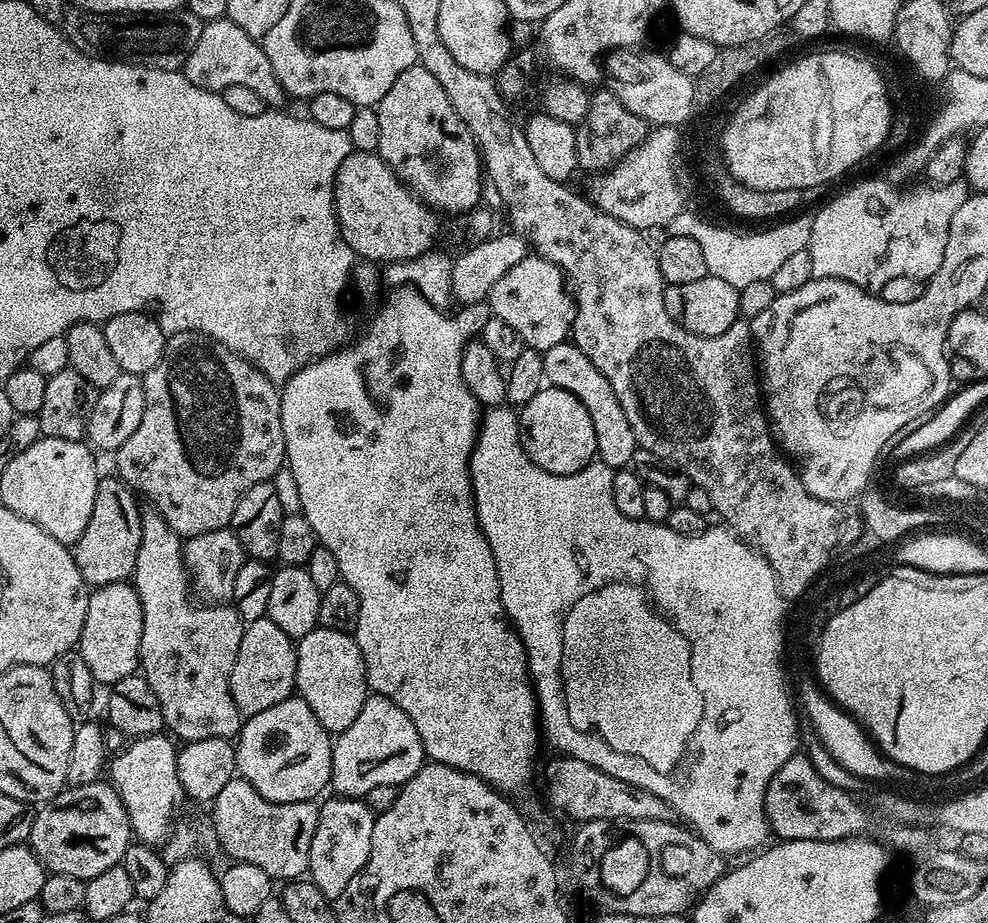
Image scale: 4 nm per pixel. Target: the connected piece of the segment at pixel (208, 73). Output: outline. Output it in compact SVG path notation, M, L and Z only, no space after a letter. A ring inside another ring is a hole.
M226 18L205 23L198 46L190 50L182 71L191 84L207 88L209 92L221 92L226 86L246 86L255 90L272 110L279 109L283 105L280 103L286 100L285 90L270 66L270 58L266 58L263 43Z

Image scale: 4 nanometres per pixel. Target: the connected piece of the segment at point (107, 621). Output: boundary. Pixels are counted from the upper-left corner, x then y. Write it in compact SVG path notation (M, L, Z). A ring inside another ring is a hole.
M131 583L107 584L89 595L86 622L82 626L78 651L86 666L90 666L90 674L94 674L97 685L111 686L122 678L137 675L143 617L142 602Z

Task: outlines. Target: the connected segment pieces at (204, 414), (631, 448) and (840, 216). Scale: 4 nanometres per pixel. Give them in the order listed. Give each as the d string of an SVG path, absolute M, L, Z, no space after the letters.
M173 332L165 339L164 353L150 371L145 372L143 377L144 393L146 394L146 410L142 410L142 423L122 446L114 454L116 460L115 475L128 483L133 492L139 494L145 501L149 500L151 507L159 513L160 517L182 538L189 538L207 531L222 530L231 525L234 518L234 510L238 510L238 502L246 490L255 484L267 484L285 467L284 435L282 434L282 418L280 417L280 393L277 385L272 383L262 370L258 370L246 358L242 358L237 352L231 352L229 348L211 340L209 336L203 336L201 332Z
M571 342L550 346L550 350L546 350L542 355L545 381L551 387L574 394L574 398L578 398L578 402L586 406L586 414L590 414L590 422L594 426L599 463L614 470L631 465L638 445L634 438L634 430L622 410L622 402L618 402L618 394L614 394L614 386L610 386L608 376L602 374L602 370L598 370L598 366L594 366L594 362L590 362L590 358L586 358L586 354L582 354L582 350L578 350Z
M887 179L860 180L840 192L829 204L821 206L812 216L812 229L808 253L815 279L838 278L859 288L879 290L890 278L914 278L927 281L942 266L942 254L946 254L946 242L950 234L950 218L954 218L958 206L970 195L967 183L937 184L924 188L898 190Z

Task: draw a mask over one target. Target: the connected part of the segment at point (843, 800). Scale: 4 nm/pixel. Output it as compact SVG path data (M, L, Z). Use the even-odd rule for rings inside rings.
M803 754L791 756L774 774L764 795L764 814L773 837L780 840L851 840L853 836L867 833L868 812L848 792L831 784Z

